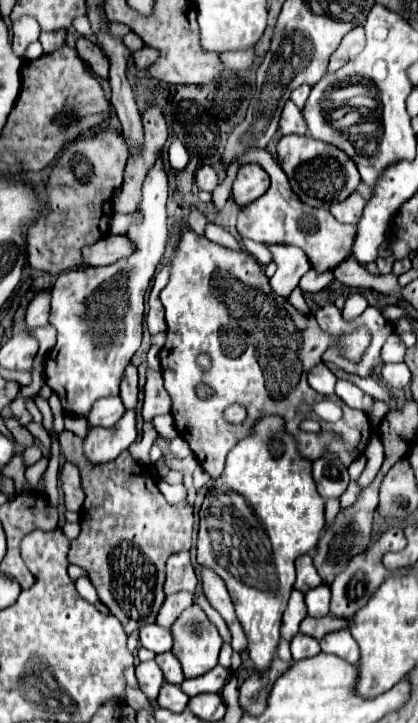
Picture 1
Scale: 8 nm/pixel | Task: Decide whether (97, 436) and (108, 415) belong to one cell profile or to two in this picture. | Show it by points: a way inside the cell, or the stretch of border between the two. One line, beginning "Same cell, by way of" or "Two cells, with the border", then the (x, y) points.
Two cells, with the border (89, 426), (100, 426), (105, 428), (113, 427), (122, 418), (122, 415), (124, 415), (124, 413), (127, 410)

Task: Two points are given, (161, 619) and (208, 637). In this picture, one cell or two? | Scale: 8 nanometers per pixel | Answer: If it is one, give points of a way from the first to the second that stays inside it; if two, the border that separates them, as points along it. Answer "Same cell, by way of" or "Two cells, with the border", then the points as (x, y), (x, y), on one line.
Two cells, with the border (169, 628), (174, 624), (174, 621), (176, 621), (176, 619), (178, 619), (178, 617), (188, 607), (191, 607), (195, 602)

